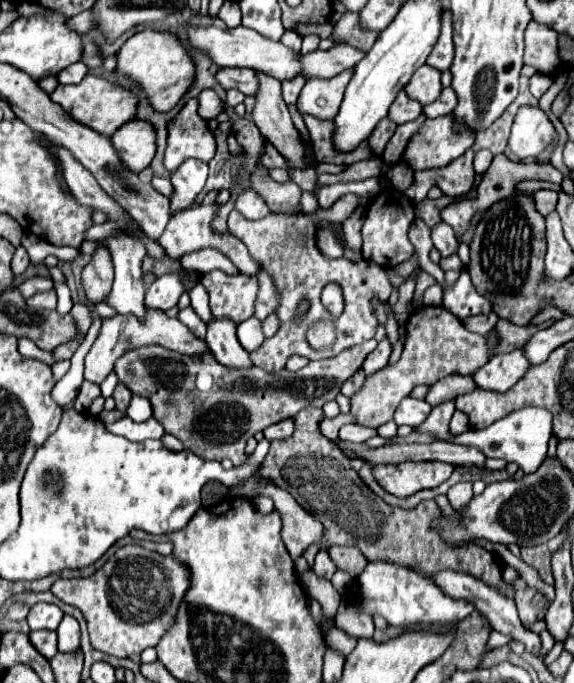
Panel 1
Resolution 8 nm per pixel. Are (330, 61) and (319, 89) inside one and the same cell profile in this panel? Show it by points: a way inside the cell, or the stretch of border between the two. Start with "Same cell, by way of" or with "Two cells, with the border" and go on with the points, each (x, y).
Two cells, with the border (306, 79), (333, 78), (333, 76), (340, 75), (341, 72), (348, 71), (349, 68), (354, 68)

